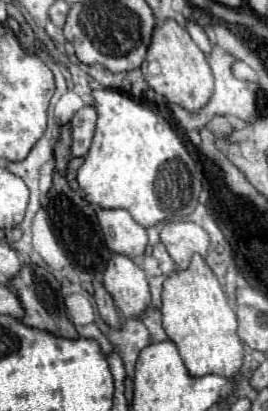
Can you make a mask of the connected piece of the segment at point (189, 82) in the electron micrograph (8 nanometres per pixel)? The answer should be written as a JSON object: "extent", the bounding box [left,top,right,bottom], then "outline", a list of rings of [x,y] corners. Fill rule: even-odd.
{"extent":[143,19,213,113],"outline":[[[173,19],[165,21],[163,25],[155,27],[151,49],[147,49],[147,67],[143,65],[143,77],[147,85],[163,95],[167,101],[177,103],[179,107],[187,109],[189,113],[197,113],[201,107],[207,105],[213,93],[213,73],[203,55],[203,51],[193,43],[189,33],[177,25]]]}

